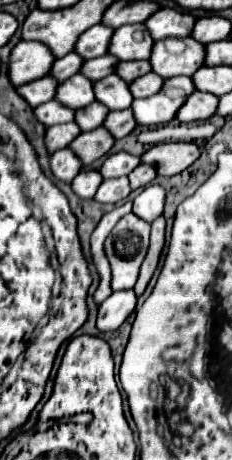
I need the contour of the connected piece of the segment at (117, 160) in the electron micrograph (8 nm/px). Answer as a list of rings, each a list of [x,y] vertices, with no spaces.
[[[117,152],[113,156],[109,156],[103,166],[101,166],[101,176],[103,180],[109,180],[109,178],[119,178],[119,176],[127,176],[135,166],[139,166],[139,158],[133,156],[133,154],[127,154],[127,152]]]

